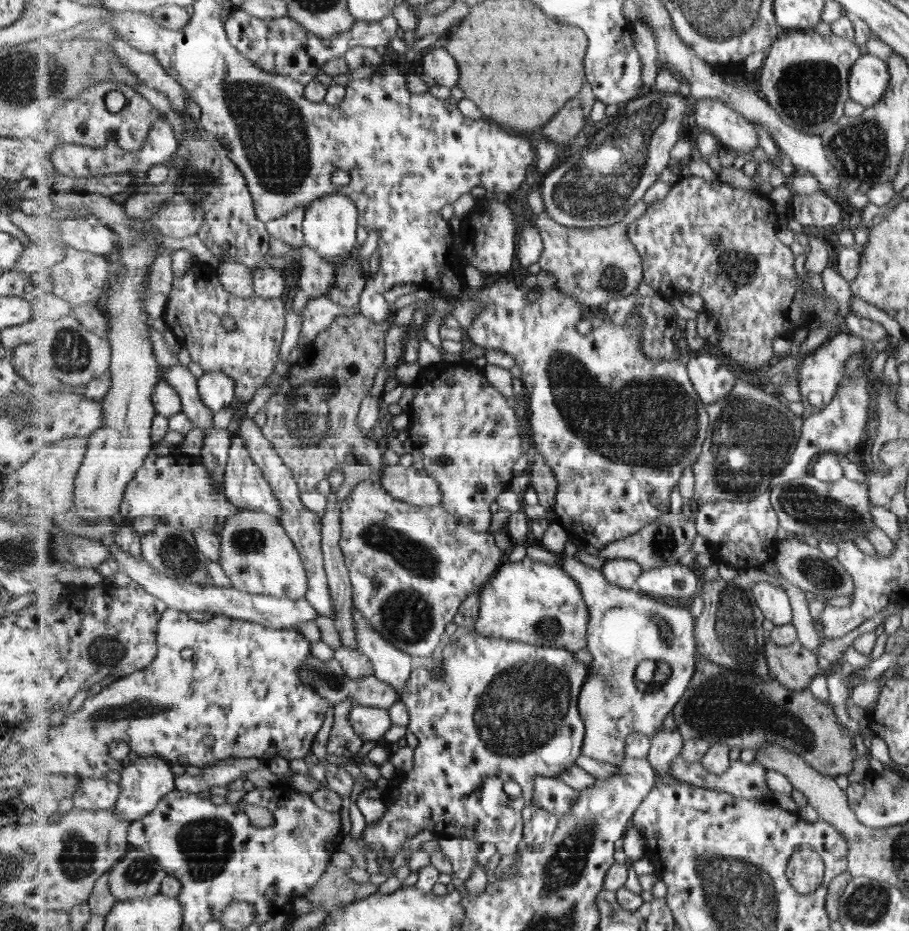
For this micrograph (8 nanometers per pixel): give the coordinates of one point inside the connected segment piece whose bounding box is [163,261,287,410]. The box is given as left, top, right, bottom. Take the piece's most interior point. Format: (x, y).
(197, 302)

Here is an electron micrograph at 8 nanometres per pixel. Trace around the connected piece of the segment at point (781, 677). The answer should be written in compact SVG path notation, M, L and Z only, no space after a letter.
M768 637L765 654L773 677L793 693L807 691L817 676L825 674L819 667L819 657L799 638L789 646L779 646Z

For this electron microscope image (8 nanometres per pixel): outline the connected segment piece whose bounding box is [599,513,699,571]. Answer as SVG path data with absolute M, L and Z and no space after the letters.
M668 513L661 516L653 524L641 528L638 533L627 536L621 540L605 546L599 550L599 556L609 559L635 559L641 564L643 570L658 569L661 567L675 565L679 560L693 548L693 542L697 538L697 519L695 516L687 516L682 513Z

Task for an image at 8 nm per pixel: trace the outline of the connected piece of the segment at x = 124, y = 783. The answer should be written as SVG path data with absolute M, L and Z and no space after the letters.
M161 756L139 757L136 762L128 763L121 770L120 786L122 792L115 806L116 812L118 816L133 824L135 821L148 816L165 795L176 789L172 762Z

